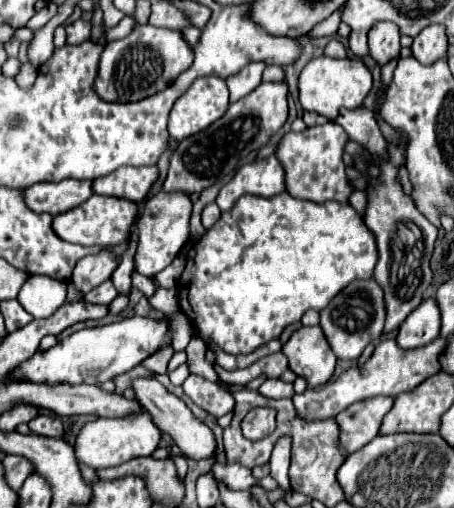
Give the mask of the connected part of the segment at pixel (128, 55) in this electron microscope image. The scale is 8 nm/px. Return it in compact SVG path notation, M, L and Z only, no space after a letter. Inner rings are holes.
M150 24L134 26L130 36L106 44L100 58L100 70L94 82L94 90L106 102L144 100L166 90L182 72L192 66L192 62L192 46L184 40L180 30L156 28Z

